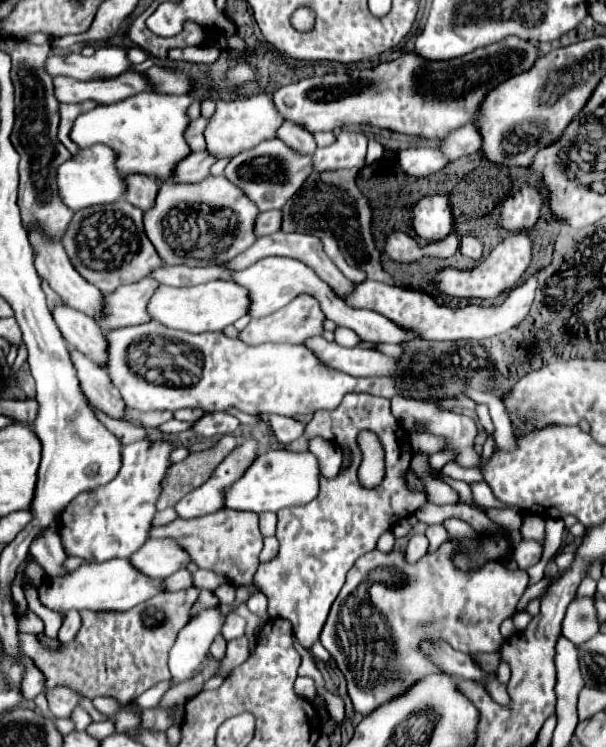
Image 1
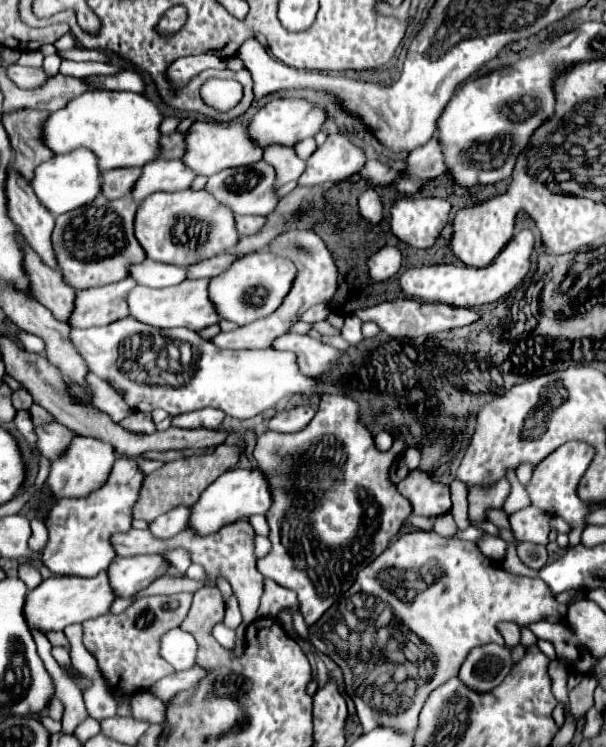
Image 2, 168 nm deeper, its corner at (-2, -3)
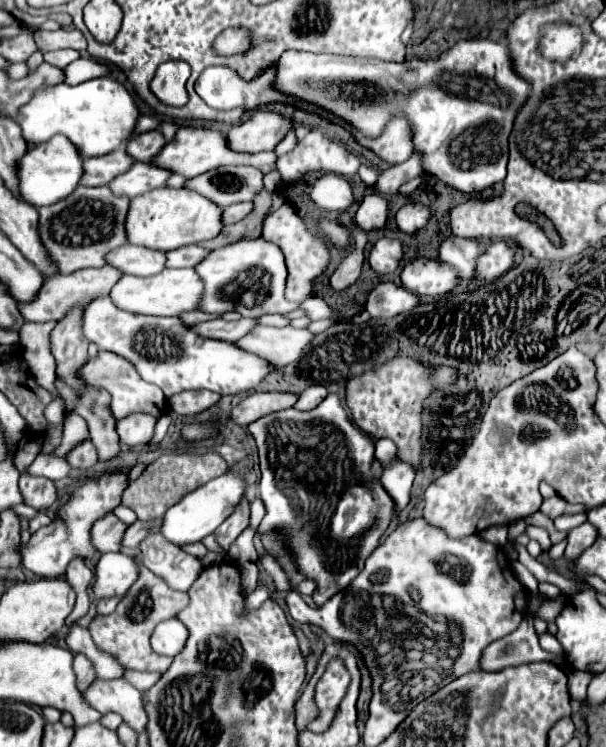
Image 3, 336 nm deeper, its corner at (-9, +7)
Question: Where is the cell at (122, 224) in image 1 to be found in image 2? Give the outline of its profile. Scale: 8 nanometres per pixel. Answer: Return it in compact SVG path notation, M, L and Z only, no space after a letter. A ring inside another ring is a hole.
M99 194L87 206L75 208L55 218L51 242L59 270L63 272L63 278L69 286L79 290L123 280L127 276L127 266L145 260L143 248L133 234L135 210L137 204L131 202L129 196L123 196L119 200L107 200Z

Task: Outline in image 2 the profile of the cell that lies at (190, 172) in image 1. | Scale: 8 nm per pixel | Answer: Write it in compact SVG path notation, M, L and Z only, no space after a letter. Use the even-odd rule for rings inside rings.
M155 160L143 166L139 180L131 190L133 202L141 204L153 192L179 192L187 190L195 174L183 166L181 160Z

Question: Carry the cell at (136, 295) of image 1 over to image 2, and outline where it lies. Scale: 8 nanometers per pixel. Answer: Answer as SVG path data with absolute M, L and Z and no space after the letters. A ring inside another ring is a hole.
M123 278L109 286L77 290L67 324L71 328L87 328L105 326L107 322L127 318L127 294L133 286L133 278Z

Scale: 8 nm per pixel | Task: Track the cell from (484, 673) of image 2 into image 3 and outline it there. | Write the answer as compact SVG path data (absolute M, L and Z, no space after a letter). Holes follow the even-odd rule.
M528 614L522 624L502 640L494 640L494 644L486 646L480 656L480 668L486 672L500 672L502 668L528 664L528 662L554 662L564 666L562 660L544 652L538 644L538 636L534 632L532 616Z

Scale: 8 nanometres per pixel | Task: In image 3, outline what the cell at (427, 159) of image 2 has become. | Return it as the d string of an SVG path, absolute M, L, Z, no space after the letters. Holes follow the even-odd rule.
M414 152L410 156L410 160L402 162L402 164L394 164L388 170L384 170L376 182L376 190L378 194L394 194L398 192L398 188L416 178L416 176L424 176L426 170L422 168L422 156L418 156L418 152Z

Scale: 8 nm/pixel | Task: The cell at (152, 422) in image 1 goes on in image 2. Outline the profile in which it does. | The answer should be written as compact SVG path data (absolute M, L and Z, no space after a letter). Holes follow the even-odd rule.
M87 372L85 382L87 382L87 386L89 386L93 404L99 406L99 410L103 410L105 414L109 414L113 422L119 422L119 420L123 420L127 414L131 414L131 408L123 402L123 398L119 398L119 394L115 394L115 392L107 386L107 382L99 380L93 372Z

